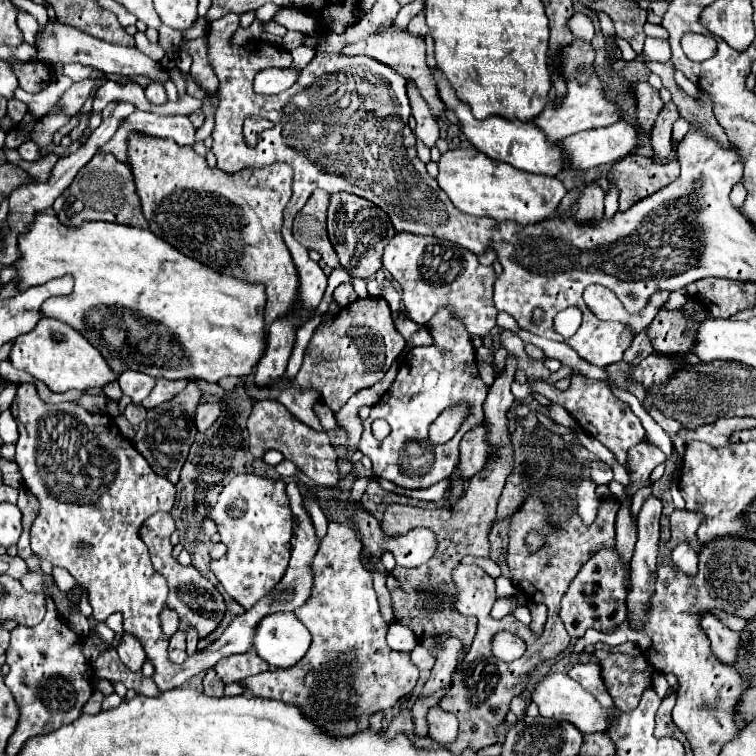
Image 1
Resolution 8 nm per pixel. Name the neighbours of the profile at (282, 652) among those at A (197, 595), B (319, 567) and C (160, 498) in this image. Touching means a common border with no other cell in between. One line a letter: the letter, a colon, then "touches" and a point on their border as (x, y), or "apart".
A: apart
B: touches (308, 647)
C: touches (264, 616)

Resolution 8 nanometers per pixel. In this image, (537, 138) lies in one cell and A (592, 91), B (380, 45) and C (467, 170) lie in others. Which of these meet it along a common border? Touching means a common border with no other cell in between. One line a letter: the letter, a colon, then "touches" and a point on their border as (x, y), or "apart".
A: touches (542, 132)
B: touches (436, 89)
C: touches (511, 164)

